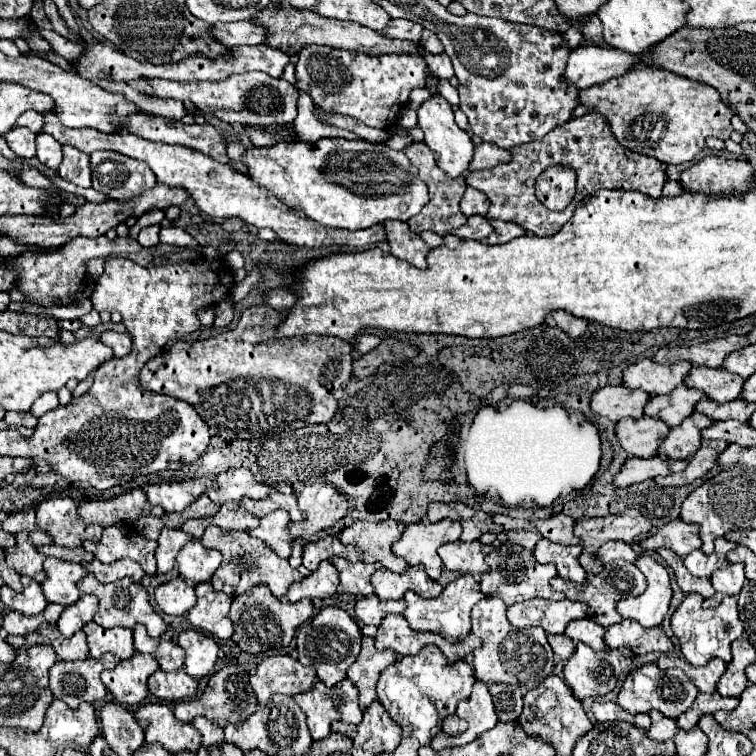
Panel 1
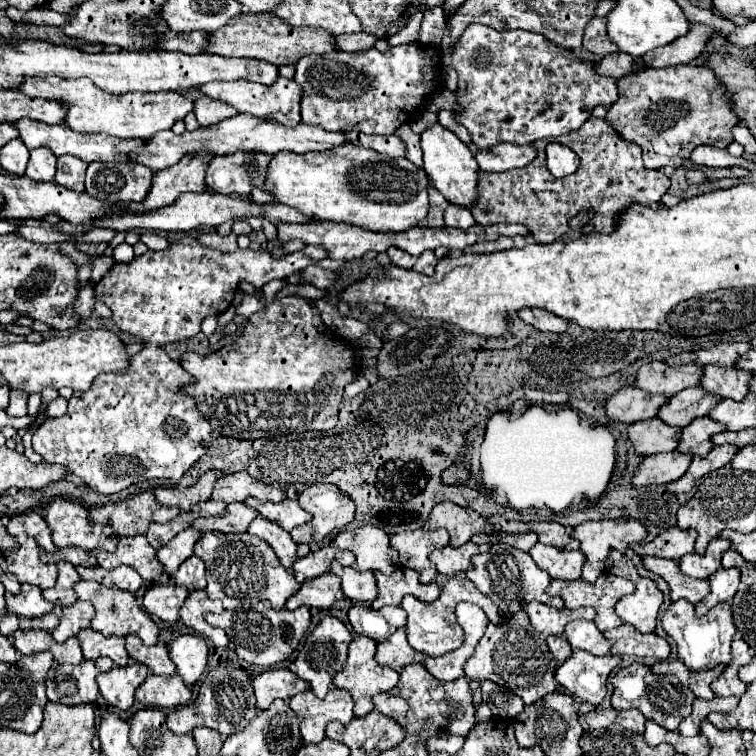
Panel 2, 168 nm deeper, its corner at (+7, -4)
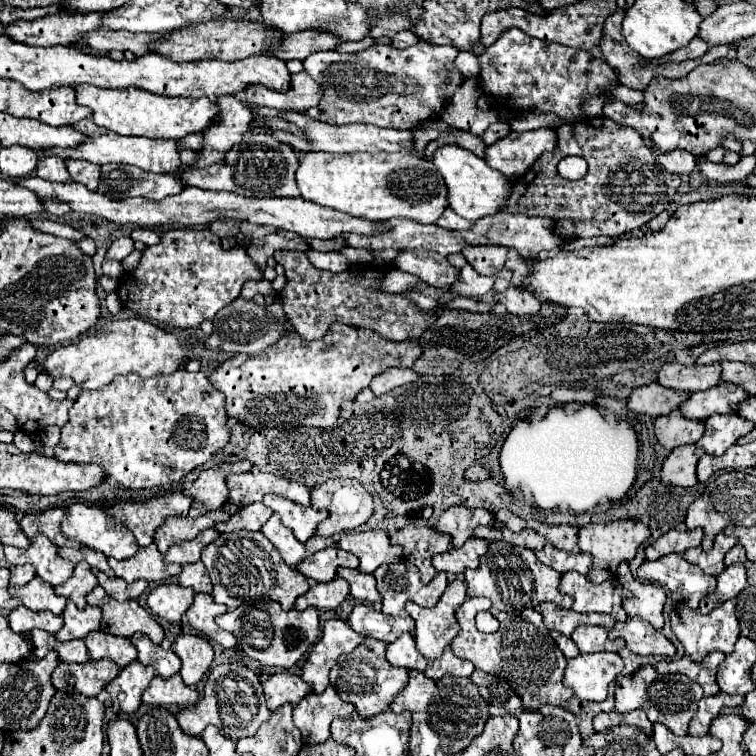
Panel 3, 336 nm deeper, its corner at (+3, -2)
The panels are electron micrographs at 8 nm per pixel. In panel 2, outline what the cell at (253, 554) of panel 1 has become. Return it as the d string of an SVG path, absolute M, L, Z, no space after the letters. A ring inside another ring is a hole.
M219 531L203 533L199 543L195 545L195 555L201 557L207 567L207 589L205 589L207 595L211 599L221 599L225 609L245 609L263 599L267 599L273 609L281 609L285 605L285 601L301 587L295 581L295 577L287 569L283 569L275 551L271 549L271 545L249 533L219 533Z

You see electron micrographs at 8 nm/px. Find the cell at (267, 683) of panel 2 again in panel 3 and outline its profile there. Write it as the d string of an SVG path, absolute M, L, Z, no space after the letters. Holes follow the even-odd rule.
M277 673L271 675L265 683L263 683L263 691L265 691L265 699L267 699L267 707L271 711L279 709L283 703L291 703L297 705L307 693L311 693L311 685L307 685L301 677L297 675L289 675L289 673Z

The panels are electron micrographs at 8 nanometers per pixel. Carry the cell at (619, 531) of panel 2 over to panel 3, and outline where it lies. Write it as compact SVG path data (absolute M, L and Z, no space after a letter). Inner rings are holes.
M613 521L613 523L605 523L605 525L585 525L579 529L579 547L581 551L585 553L591 553L593 555L593 565L591 565L591 571L587 573L587 577L593 581L593 583L603 583L611 577L615 577L615 569L619 567L619 563L629 563L639 545L645 543L649 539L649 527L639 523L639 521Z

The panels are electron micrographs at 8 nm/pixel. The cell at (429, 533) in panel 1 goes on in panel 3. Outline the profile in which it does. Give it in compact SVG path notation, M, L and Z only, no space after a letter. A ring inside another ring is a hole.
M405 527L391 537L391 543L403 547L405 561L419 569L421 581L425 585L435 577L431 557L451 549L451 537L435 531L433 527Z

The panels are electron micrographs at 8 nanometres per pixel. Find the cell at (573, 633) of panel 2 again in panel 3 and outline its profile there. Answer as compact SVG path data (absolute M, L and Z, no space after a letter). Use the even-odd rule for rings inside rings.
M581 625L573 631L571 639L577 643L581 653L597 653L597 651L619 651L625 647L623 639L609 639L605 627Z

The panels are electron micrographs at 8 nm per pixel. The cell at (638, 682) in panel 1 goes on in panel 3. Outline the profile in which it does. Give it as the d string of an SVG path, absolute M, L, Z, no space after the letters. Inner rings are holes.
M651 667L651 683L649 677L639 669L629 677L621 677L615 683L615 709L619 713L629 713L635 709L643 709L651 723L663 723L675 735L687 735L687 725L697 711L697 703L703 697L703 689L699 683L691 681L687 675L659 675Z

